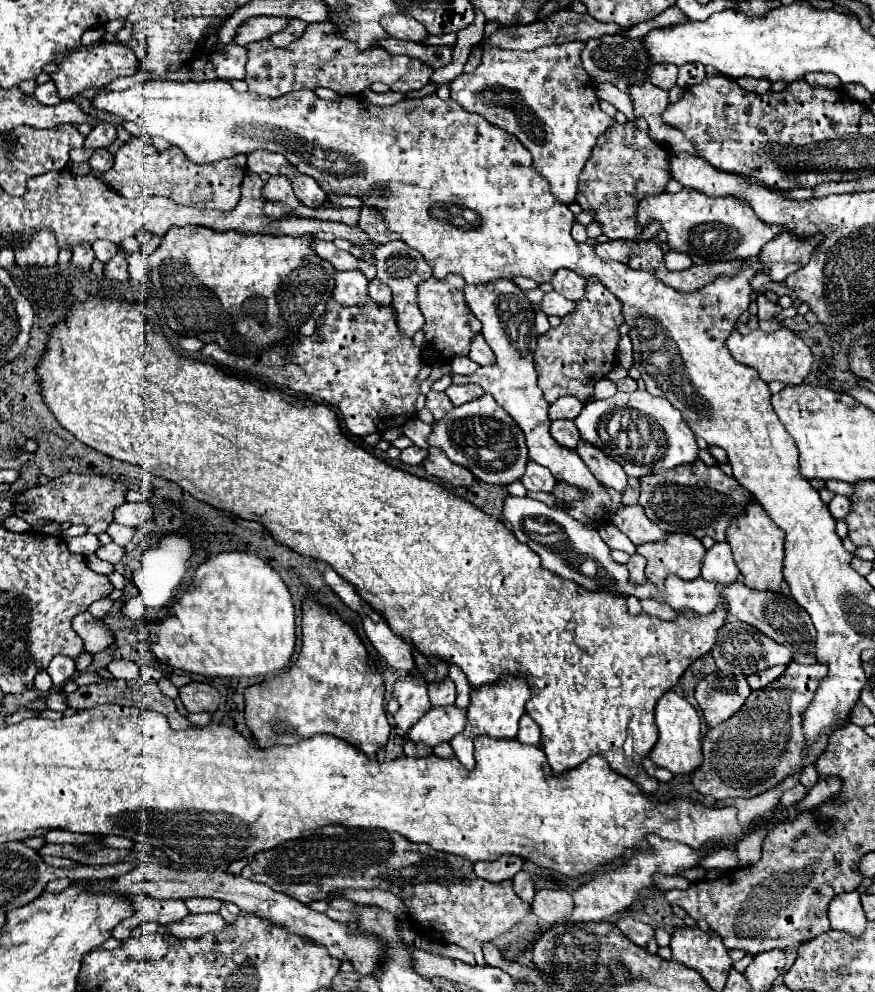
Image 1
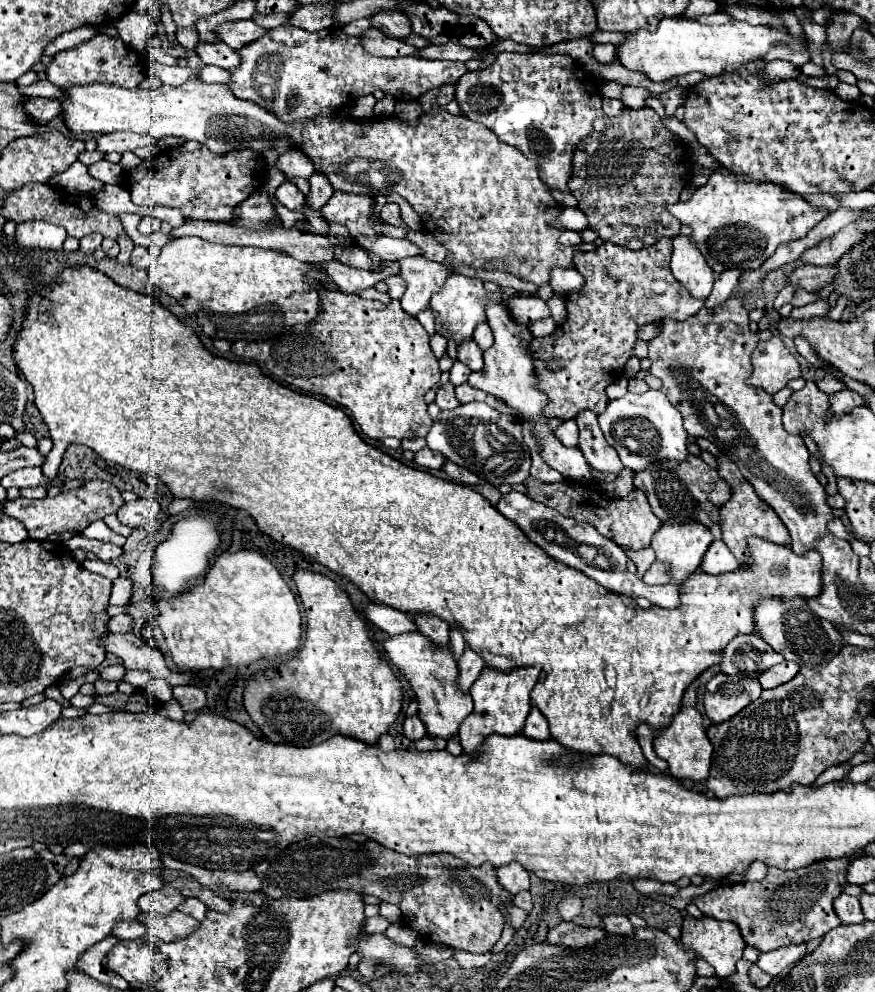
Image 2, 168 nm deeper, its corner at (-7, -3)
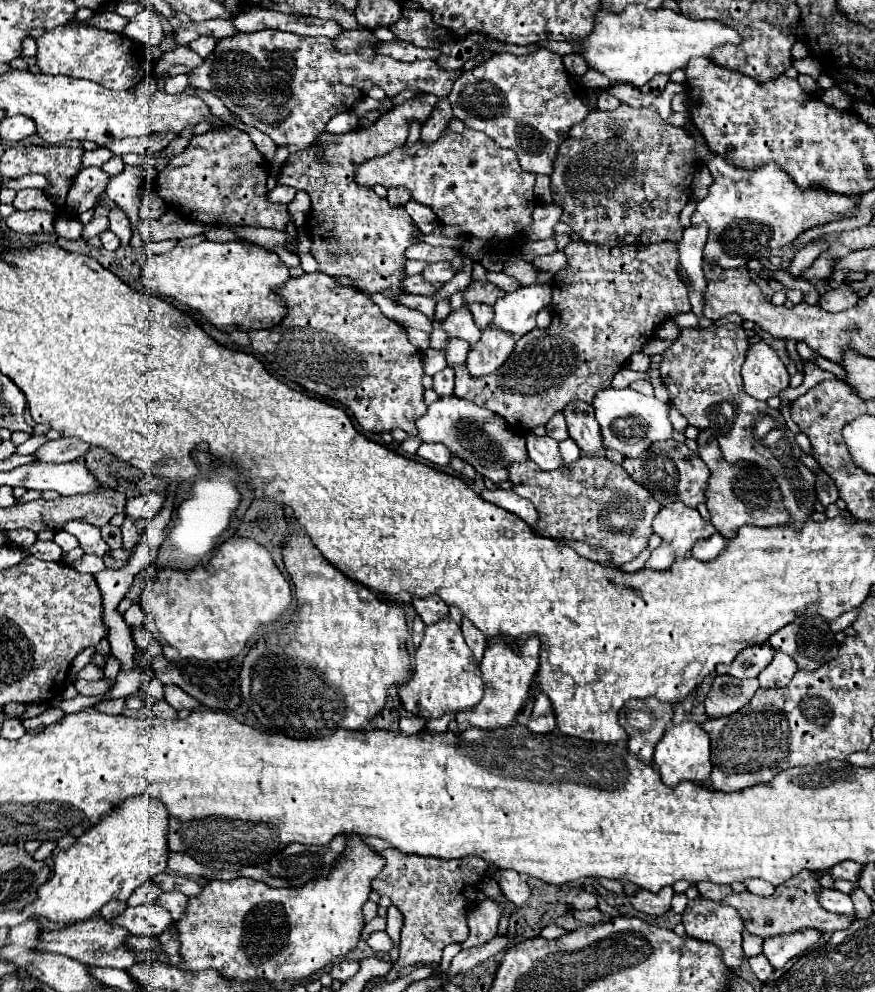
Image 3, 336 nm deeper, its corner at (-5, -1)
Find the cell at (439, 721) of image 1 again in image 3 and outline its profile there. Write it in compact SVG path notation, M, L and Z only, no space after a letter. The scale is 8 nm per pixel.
M444 618L434 626L426 626L424 640L414 652L414 670L406 686L400 686L400 698L414 716L434 720L444 714L458 714L474 708L484 694L478 666L470 666L470 648L466 646L460 626L452 618Z

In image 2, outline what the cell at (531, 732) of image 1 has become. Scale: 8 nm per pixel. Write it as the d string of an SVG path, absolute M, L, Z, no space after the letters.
M534 706L526 718L526 726L524 726L524 736L532 738L532 740L548 740L550 738L550 730L548 730L548 722L542 716L542 712Z

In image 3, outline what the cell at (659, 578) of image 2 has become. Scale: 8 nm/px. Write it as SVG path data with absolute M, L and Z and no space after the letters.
M660 544L652 556L646 562L646 568L650 570L668 570L674 564L674 550L670 550L670 546Z

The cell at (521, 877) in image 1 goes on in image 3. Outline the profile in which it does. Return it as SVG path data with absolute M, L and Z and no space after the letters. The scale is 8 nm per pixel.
M482 900L480 904L476 904L470 912L470 936L468 940L462 944L462 948L474 948L474 946L482 946L486 942L490 942L496 936L496 928L498 922L504 914L512 916L514 912L518 912L518 906L512 902L506 902L506 906L502 906L500 902L494 900Z

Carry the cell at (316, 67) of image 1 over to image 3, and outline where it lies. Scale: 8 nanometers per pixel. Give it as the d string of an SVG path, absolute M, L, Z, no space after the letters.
M260 30L218 40L214 54L210 54L200 68L178 64L172 66L168 74L190 74L190 84L194 88L212 92L230 112L238 114L244 124L262 130L276 146L296 154L308 150L326 122L340 112L352 110L354 102L364 98L370 88L382 88L386 96L396 96L404 90L420 90L440 98L450 94L462 70L446 70L436 60L400 62L382 54L366 60L356 52L342 54L334 46L334 40L326 36Z

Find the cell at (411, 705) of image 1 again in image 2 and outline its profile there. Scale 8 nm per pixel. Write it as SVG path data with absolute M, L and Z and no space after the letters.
M418 716L406 718L402 728L404 728L404 736L410 740L420 740L422 736L426 736L426 726L422 724L422 720Z

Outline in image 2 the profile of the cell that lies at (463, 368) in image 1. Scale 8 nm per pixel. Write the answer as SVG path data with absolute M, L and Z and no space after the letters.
M466 340L464 344L458 346L458 360L462 364L468 364L474 372L478 372L484 366L482 360L482 350L478 348L478 344L474 340Z

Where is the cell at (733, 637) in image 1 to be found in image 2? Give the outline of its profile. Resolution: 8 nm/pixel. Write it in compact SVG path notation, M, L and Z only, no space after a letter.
M742 634L736 636L724 650L720 668L730 676L748 676L752 680L758 680L764 670L780 664L782 660L784 656L768 648L768 644L758 634Z

